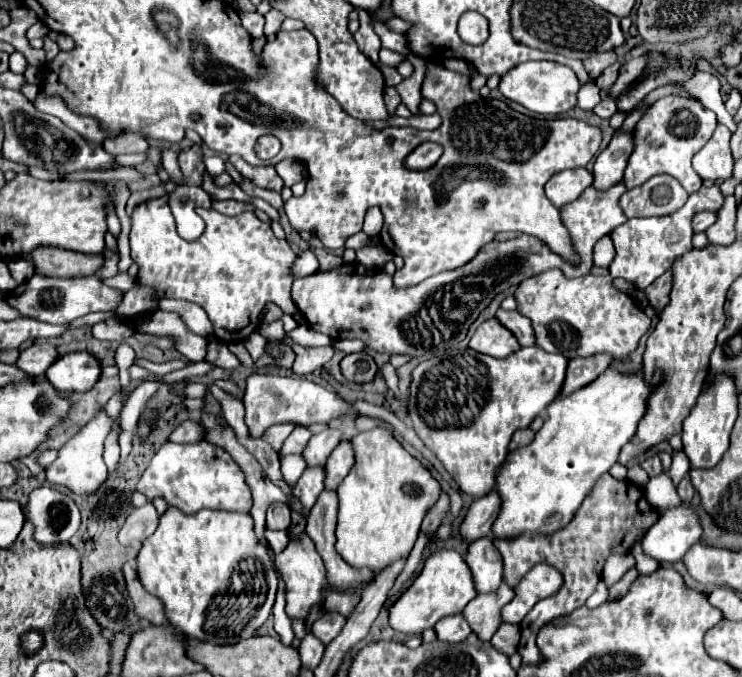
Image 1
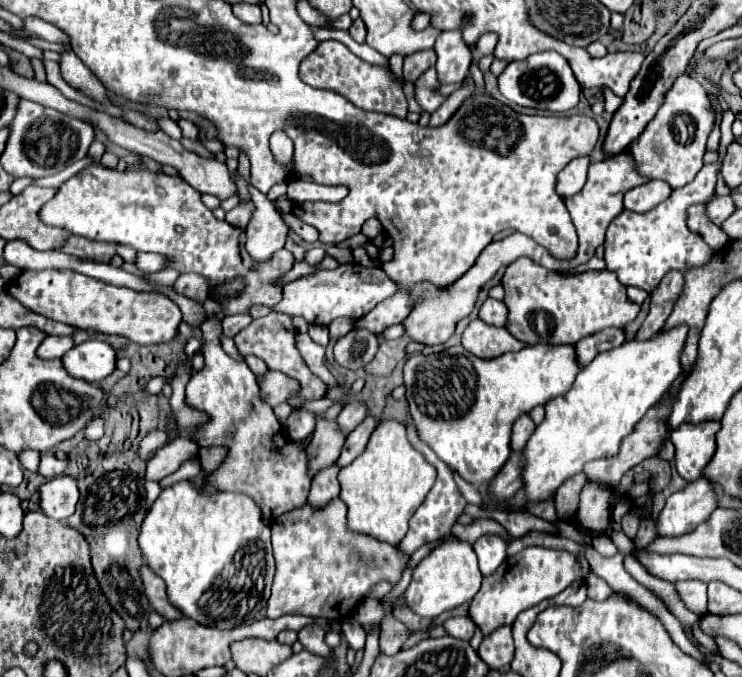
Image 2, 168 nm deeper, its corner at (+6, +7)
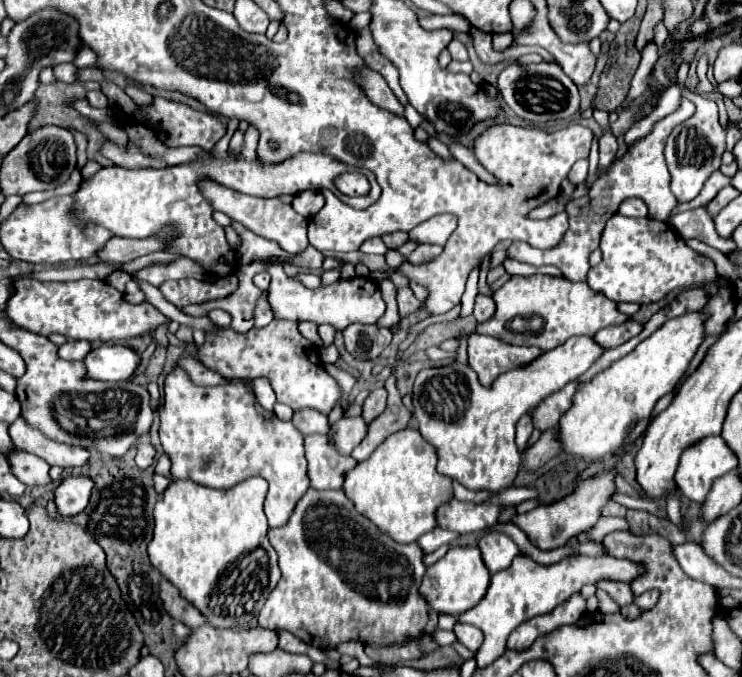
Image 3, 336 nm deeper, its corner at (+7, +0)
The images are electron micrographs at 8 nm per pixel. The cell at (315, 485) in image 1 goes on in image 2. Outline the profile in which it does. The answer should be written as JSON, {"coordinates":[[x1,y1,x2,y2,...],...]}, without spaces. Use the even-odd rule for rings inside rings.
{"coordinates":[[319,419,315,427,315,435,311,443,307,445,307,467,309,467,309,477,315,477,321,469,333,465,333,461,339,457,341,447,343,447,345,435,339,433,335,421,325,421]]}

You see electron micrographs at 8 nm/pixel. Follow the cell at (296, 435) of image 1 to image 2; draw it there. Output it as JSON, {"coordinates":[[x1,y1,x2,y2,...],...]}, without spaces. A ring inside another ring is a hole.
{"coordinates":[[293,411,289,419,283,423,283,431,291,441,301,441,315,429,315,413,309,411]]}

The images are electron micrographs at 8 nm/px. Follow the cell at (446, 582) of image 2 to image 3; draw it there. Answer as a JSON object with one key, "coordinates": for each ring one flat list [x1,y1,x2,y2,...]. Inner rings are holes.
{"coordinates":[[456,546,450,548,444,558,440,558,436,564,428,566,424,584,422,584,422,596,430,602,430,608,438,614,452,614,460,616,468,608,476,606,490,584,490,572,484,566,482,552,478,546]]}

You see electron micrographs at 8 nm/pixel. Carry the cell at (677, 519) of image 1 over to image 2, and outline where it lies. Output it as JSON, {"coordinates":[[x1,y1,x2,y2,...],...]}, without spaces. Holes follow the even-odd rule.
{"coordinates":[[697,479,687,483,685,489,673,493,657,517,659,537,679,537,693,531,697,525,707,521,707,517,717,507,713,489,709,481]]}

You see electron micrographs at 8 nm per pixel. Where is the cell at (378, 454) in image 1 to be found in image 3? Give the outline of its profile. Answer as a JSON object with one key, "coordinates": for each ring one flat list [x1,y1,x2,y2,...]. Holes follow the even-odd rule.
{"coordinates":[[406,428,406,430,400,430,392,436,388,436,374,450,374,454,368,460,358,462,356,468,348,472,346,482,344,482,344,492,350,500,354,500,356,510,360,514,368,516,382,532,386,532,400,544,410,544,410,542,416,542,422,534,426,534,438,526,436,524,438,508,454,498,452,480,436,472,436,462,438,462,436,448,430,442,426,442,418,430]]}

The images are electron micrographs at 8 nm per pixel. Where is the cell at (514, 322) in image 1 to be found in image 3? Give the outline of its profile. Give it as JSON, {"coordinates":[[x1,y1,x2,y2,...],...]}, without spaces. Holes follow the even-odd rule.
{"coordinates":[[478,294,476,296,476,304,474,304,474,316,478,322,486,322,488,318,492,318,494,314,494,300,490,296,482,296]]}

